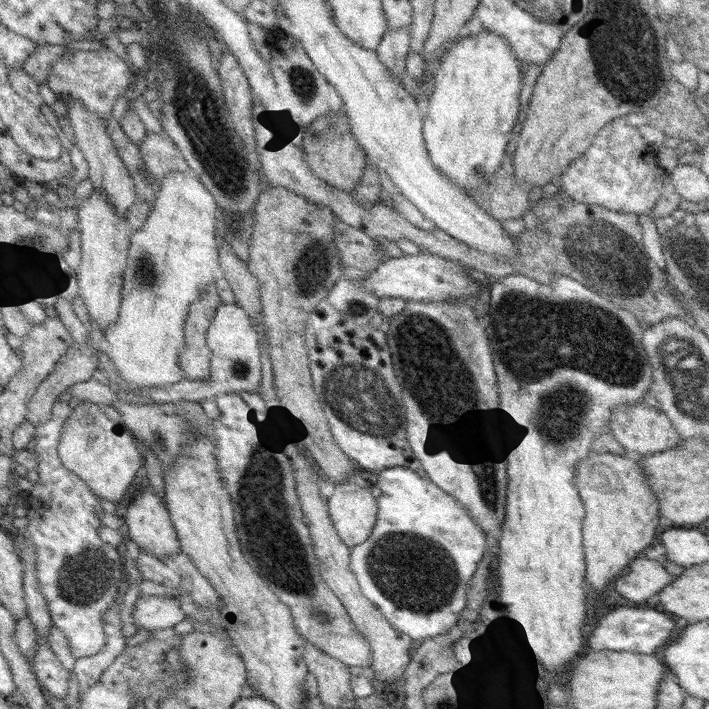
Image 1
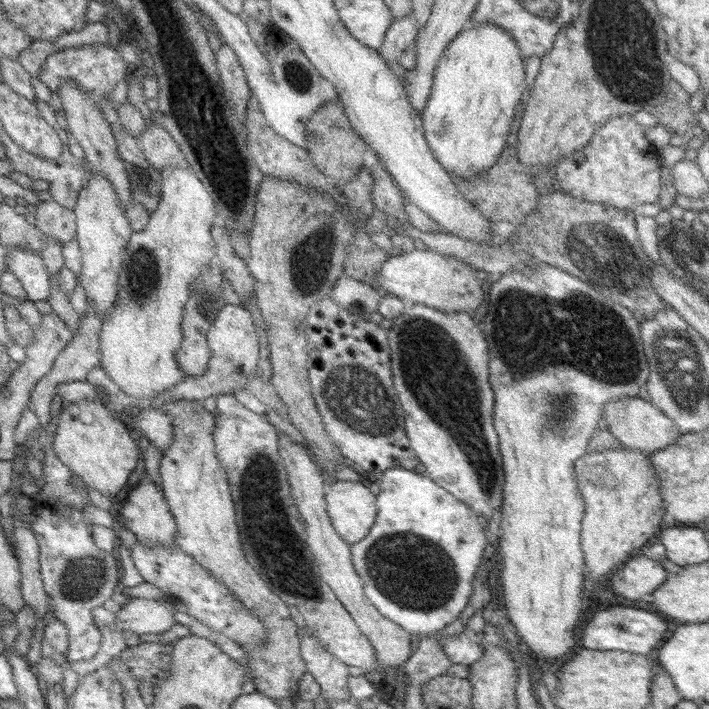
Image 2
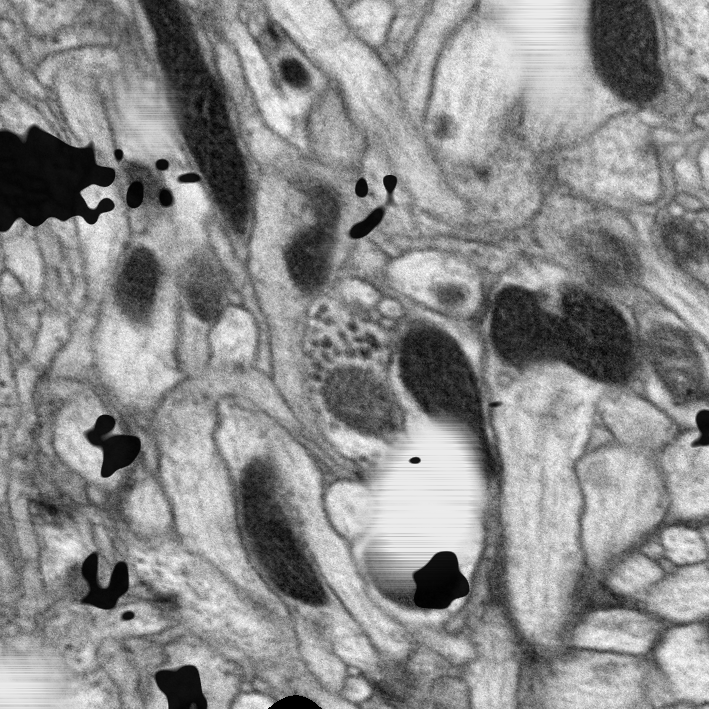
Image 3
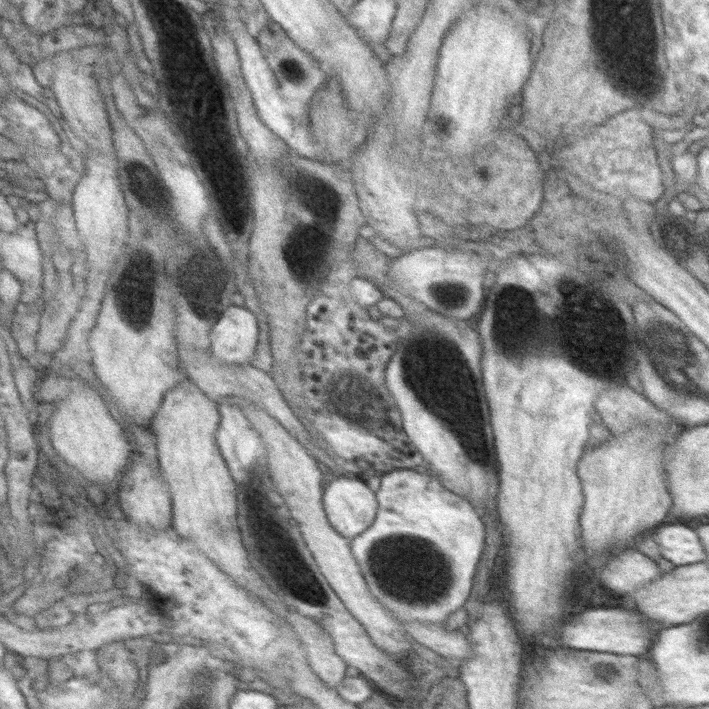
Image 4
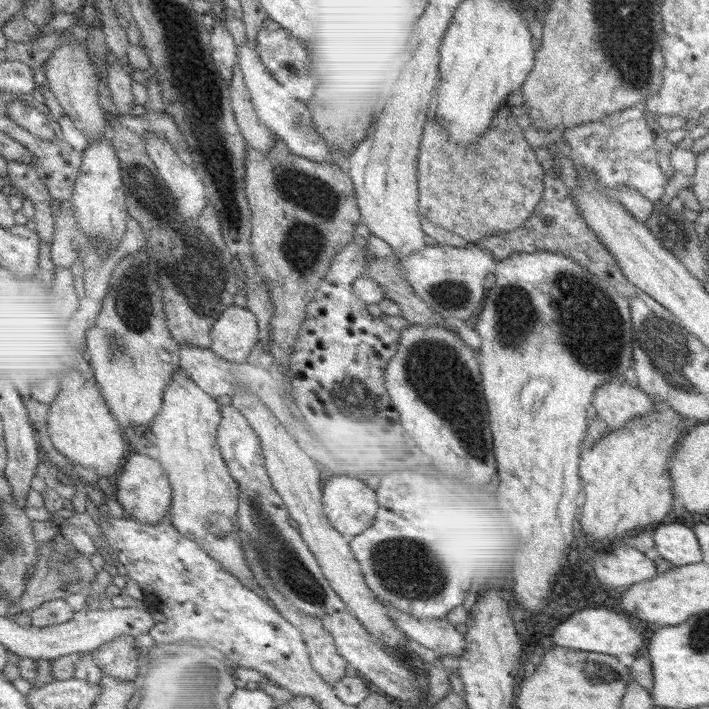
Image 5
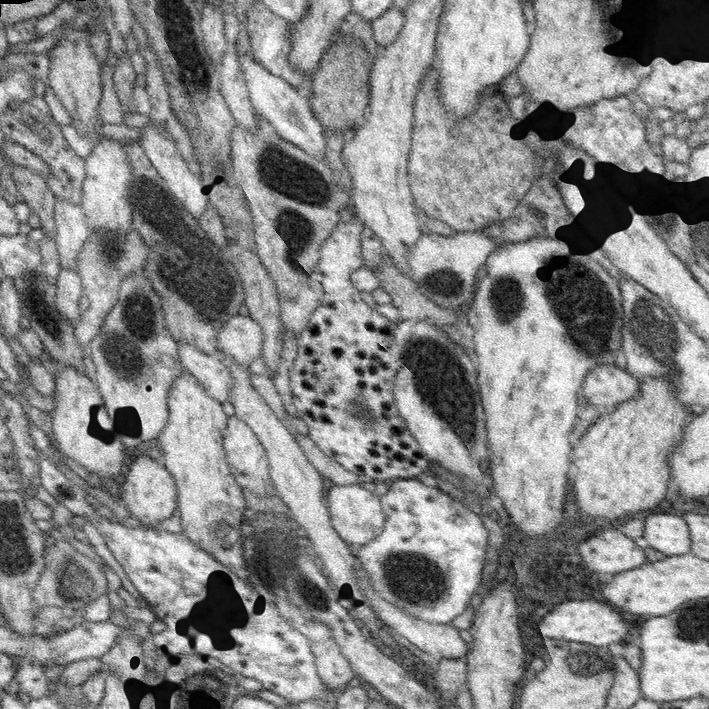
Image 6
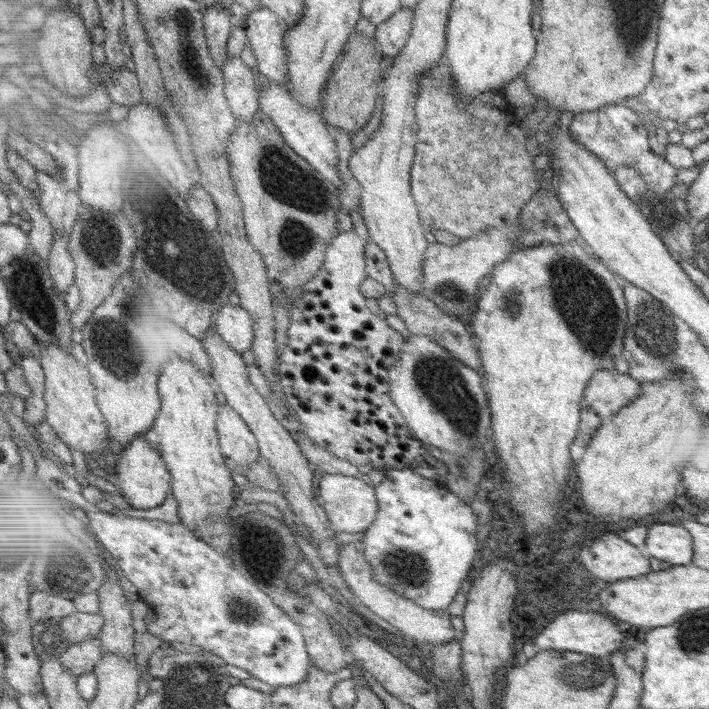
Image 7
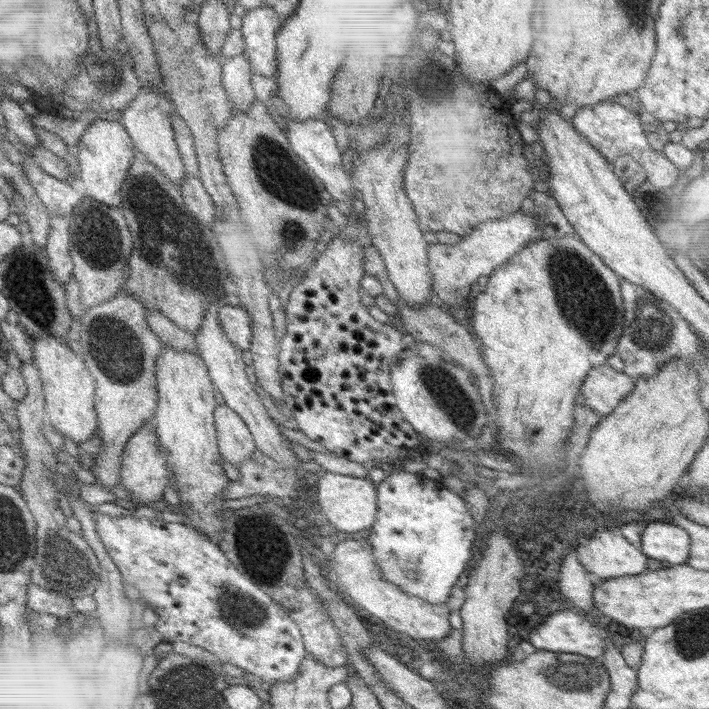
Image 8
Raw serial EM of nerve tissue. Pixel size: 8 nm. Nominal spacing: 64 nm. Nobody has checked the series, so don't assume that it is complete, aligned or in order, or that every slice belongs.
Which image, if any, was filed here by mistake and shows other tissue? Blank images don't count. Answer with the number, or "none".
none

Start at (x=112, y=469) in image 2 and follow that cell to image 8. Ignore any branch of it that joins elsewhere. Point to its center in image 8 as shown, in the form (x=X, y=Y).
(x=69, y=388)

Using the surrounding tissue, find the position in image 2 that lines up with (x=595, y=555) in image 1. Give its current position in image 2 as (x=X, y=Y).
(x=595, y=555)

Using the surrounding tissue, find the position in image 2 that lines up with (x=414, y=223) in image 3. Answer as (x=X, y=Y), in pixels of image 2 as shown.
(x=414, y=223)

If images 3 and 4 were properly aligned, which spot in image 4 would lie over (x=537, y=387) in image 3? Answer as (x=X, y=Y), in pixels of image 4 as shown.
(x=537, y=387)

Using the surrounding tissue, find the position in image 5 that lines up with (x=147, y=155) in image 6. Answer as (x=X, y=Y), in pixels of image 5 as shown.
(x=141, y=145)

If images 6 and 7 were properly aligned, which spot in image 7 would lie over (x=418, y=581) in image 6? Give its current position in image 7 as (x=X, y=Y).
(x=412, y=571)

